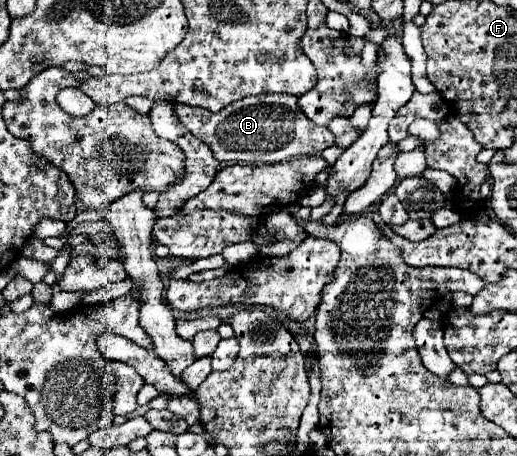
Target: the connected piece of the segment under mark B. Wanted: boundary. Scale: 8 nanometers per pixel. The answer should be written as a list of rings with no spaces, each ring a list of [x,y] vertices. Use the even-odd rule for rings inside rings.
[[[287,94],[247,96],[243,100],[229,104],[217,114],[179,103],[174,107],[174,113],[179,121],[193,136],[203,140],[213,150],[213,156],[221,162],[277,164],[277,162],[291,160],[295,156],[321,154],[321,150],[333,146],[335,136],[325,126],[315,126],[303,114],[291,118],[291,110],[299,112],[297,98]],[[217,126],[219,126],[219,138],[217,138]]]

